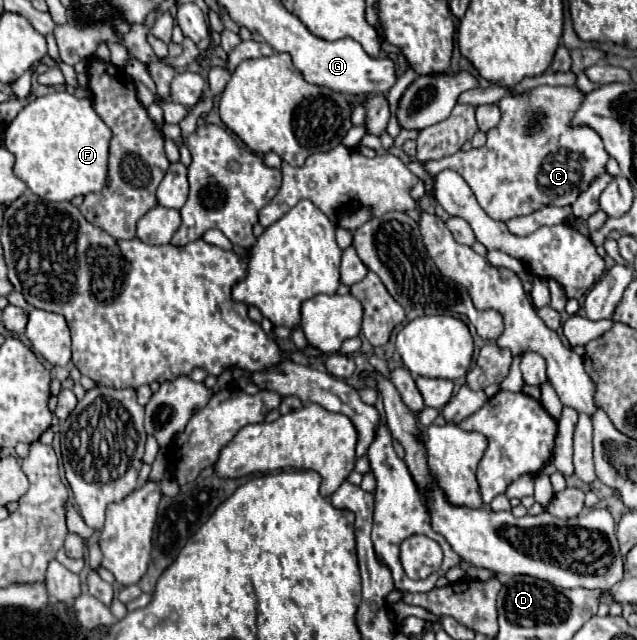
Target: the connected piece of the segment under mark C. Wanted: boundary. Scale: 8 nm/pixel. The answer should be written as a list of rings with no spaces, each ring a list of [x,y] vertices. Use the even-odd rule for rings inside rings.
[[[540,85],[520,95],[508,93],[496,103],[502,111],[502,121],[486,133],[488,141],[484,147],[458,151],[444,159],[428,161],[424,167],[432,175],[438,175],[442,169],[458,171],[474,191],[480,207],[496,221],[506,223],[546,205],[572,205],[606,171],[610,159],[594,129],[570,125],[584,97],[578,87],[552,85]],[[532,117],[540,117],[536,131],[528,131]]]

